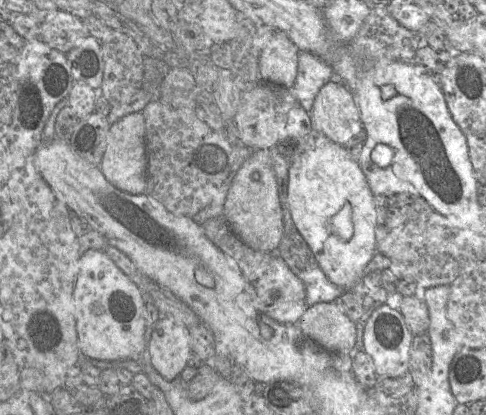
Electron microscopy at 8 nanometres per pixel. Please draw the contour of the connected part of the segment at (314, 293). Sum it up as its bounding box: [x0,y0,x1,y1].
[277,245,346,307]

